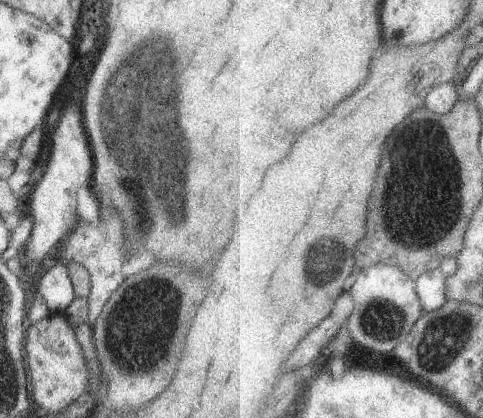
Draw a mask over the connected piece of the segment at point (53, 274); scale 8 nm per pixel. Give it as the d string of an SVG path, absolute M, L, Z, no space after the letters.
M58 262L52 266L37 282L36 294L46 302L50 314L62 313L74 300L75 290L71 281L67 265Z

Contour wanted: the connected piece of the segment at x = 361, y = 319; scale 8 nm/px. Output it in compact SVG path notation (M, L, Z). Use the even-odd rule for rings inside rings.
M380 263L358 271L358 278L350 294L355 308L350 318L354 338L370 350L384 354L411 341L412 330L425 315L425 306L414 278L396 265Z

